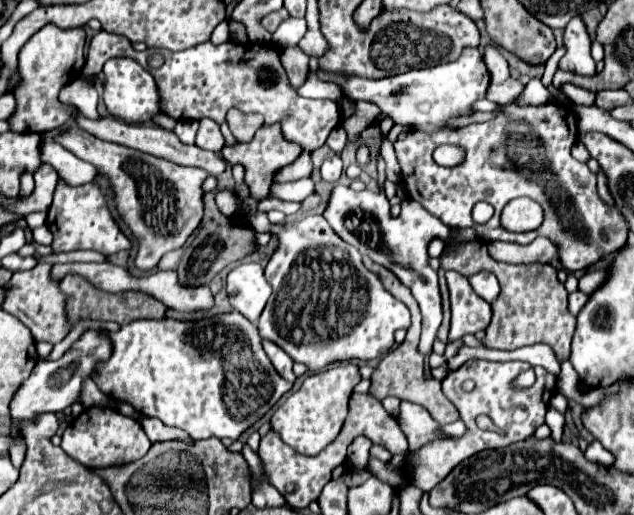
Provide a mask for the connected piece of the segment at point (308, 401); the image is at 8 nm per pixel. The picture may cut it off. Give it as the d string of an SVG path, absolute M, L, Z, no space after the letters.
M340 364L330 370L322 370L314 376L308 376L298 392L294 392L272 416L272 430L280 434L280 438L300 454L318 454L330 442L336 440L346 414L348 400L354 386L360 382L358 366Z

